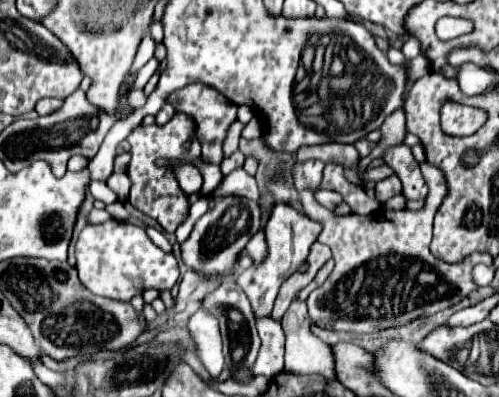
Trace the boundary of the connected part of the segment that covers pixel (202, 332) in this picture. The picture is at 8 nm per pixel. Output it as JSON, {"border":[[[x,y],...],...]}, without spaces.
{"border":[[[195,312],[189,318],[187,324],[195,344],[199,346],[199,358],[205,364],[205,368],[209,370],[211,376],[219,376],[225,368],[223,362],[223,354],[221,354],[221,336],[219,336],[219,324],[213,320],[213,316],[205,314],[205,312]]]}

